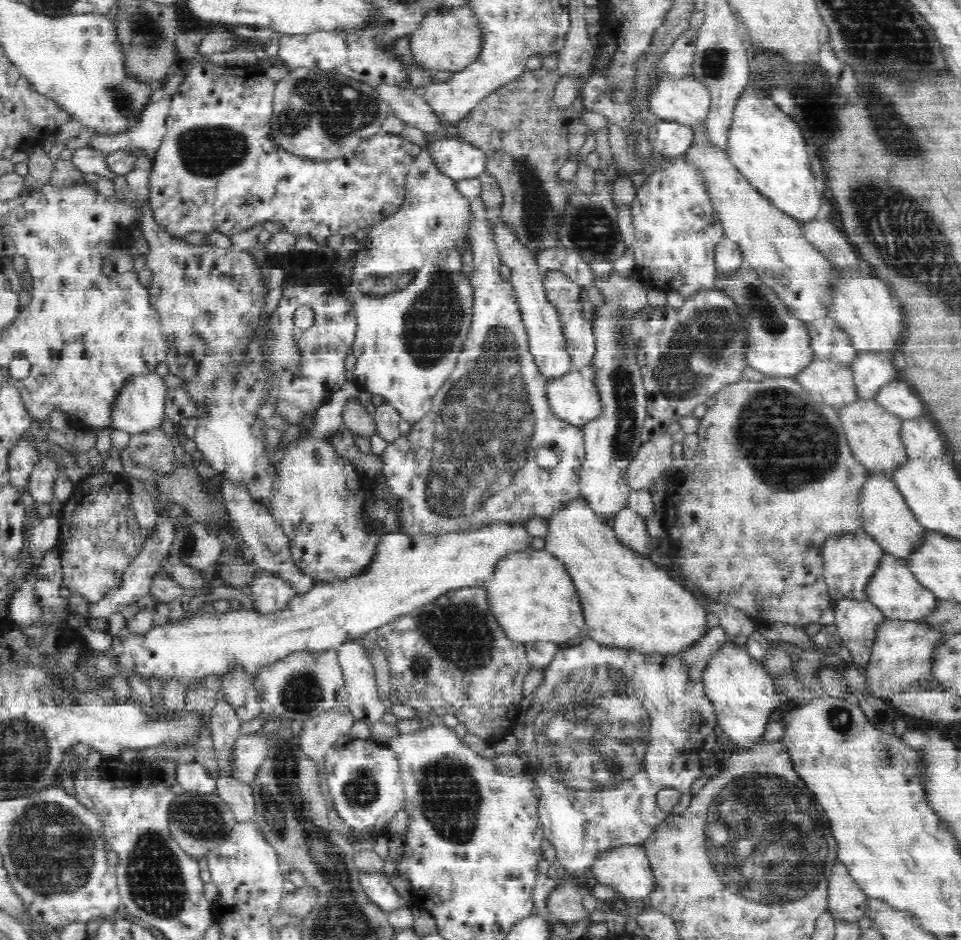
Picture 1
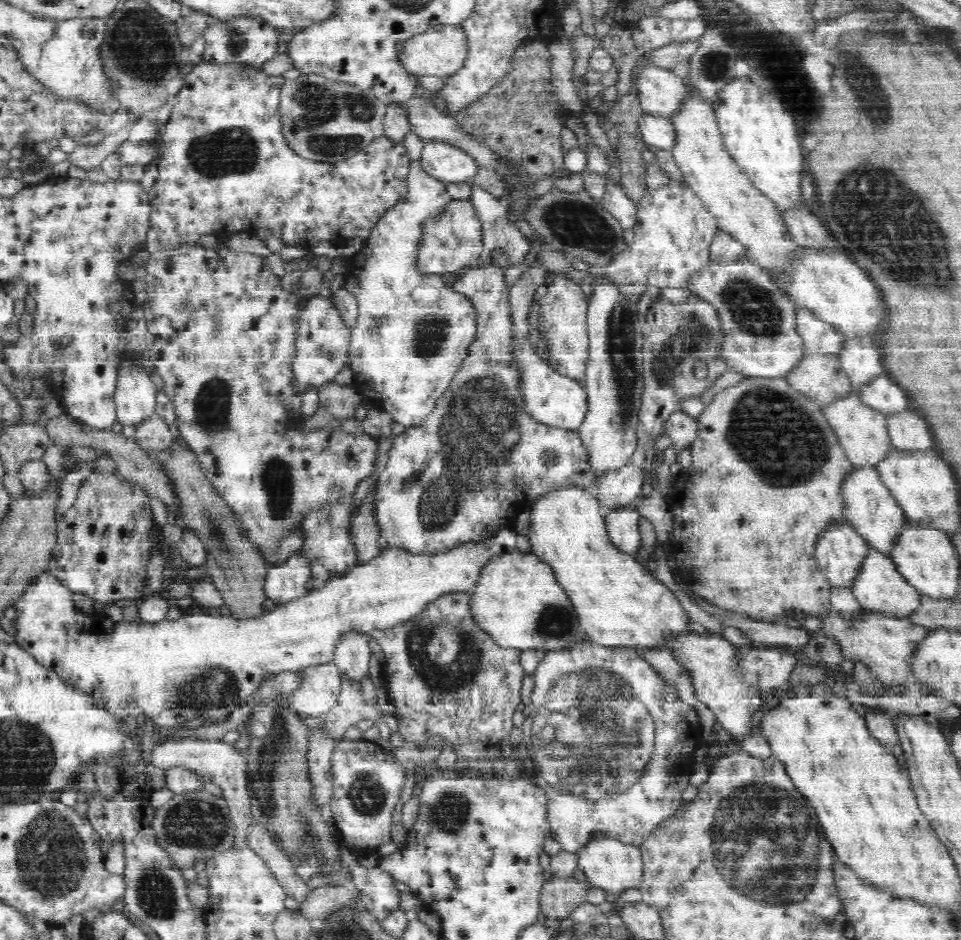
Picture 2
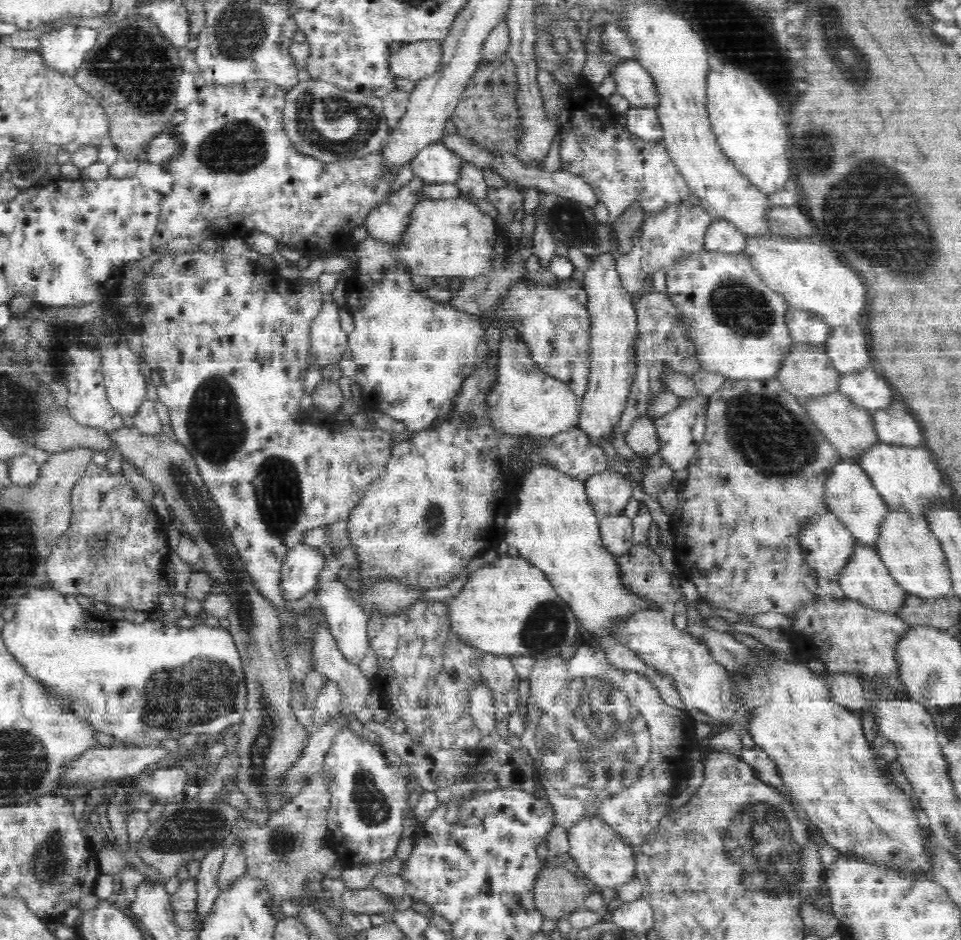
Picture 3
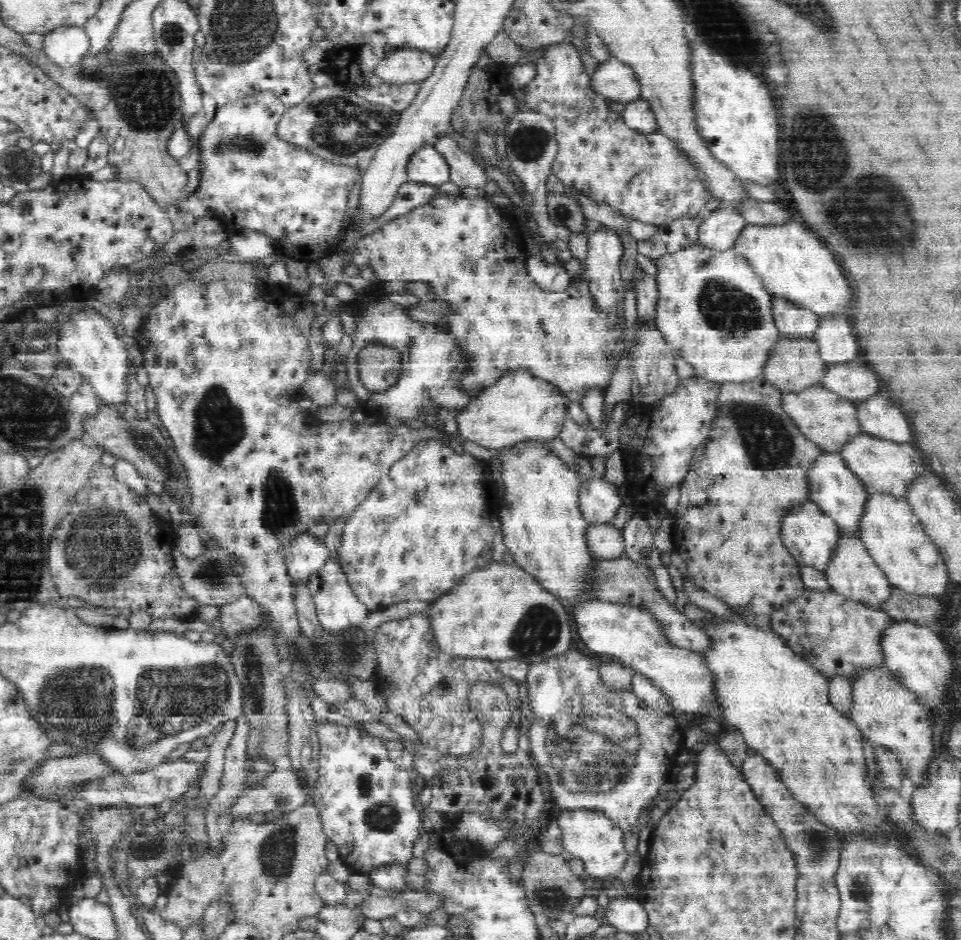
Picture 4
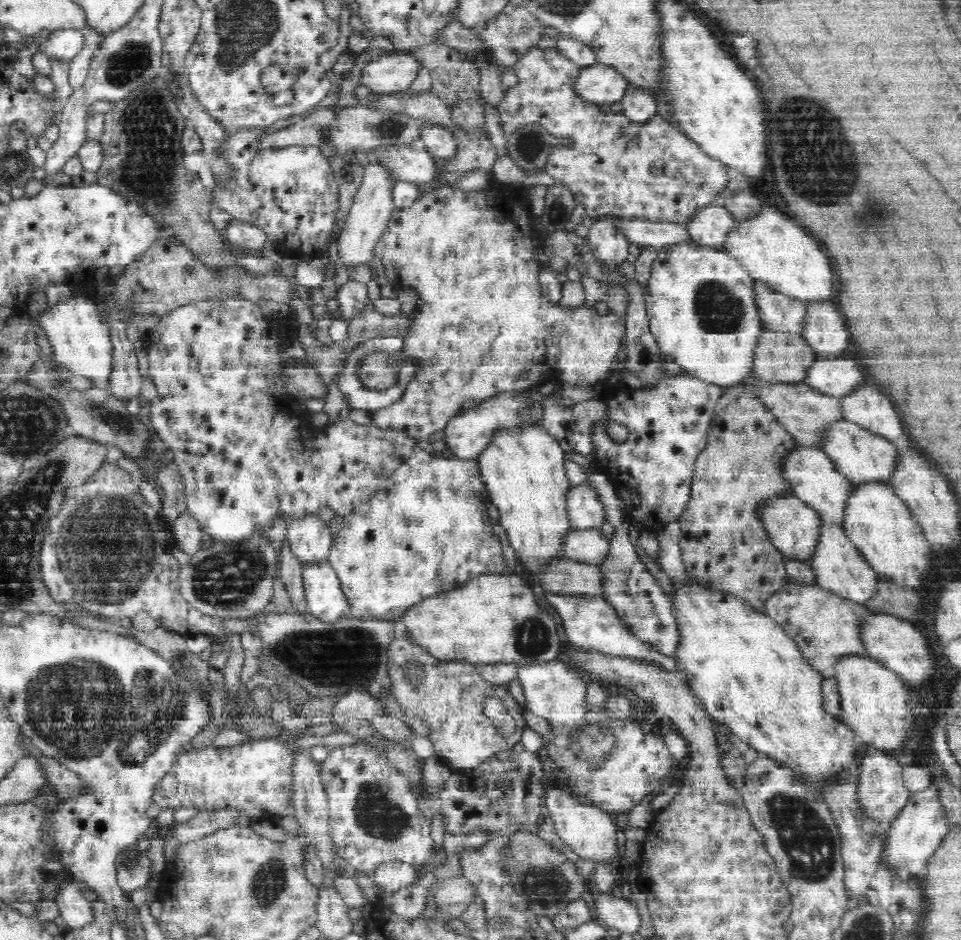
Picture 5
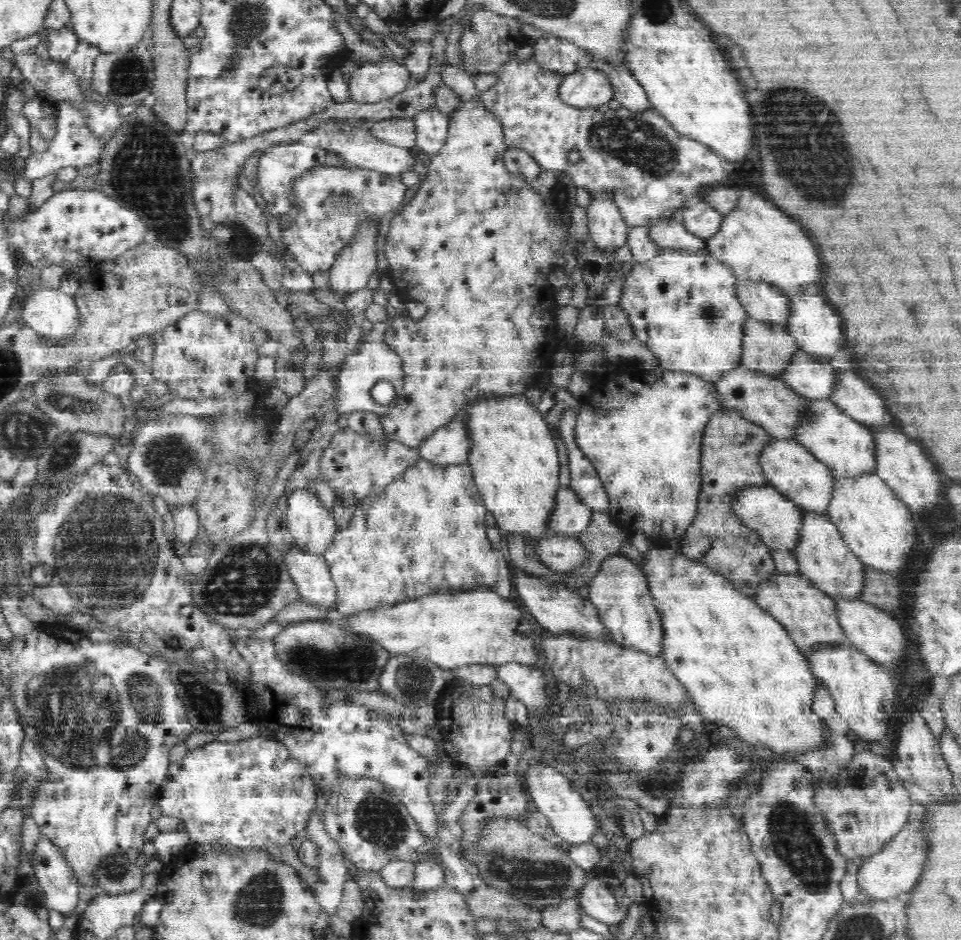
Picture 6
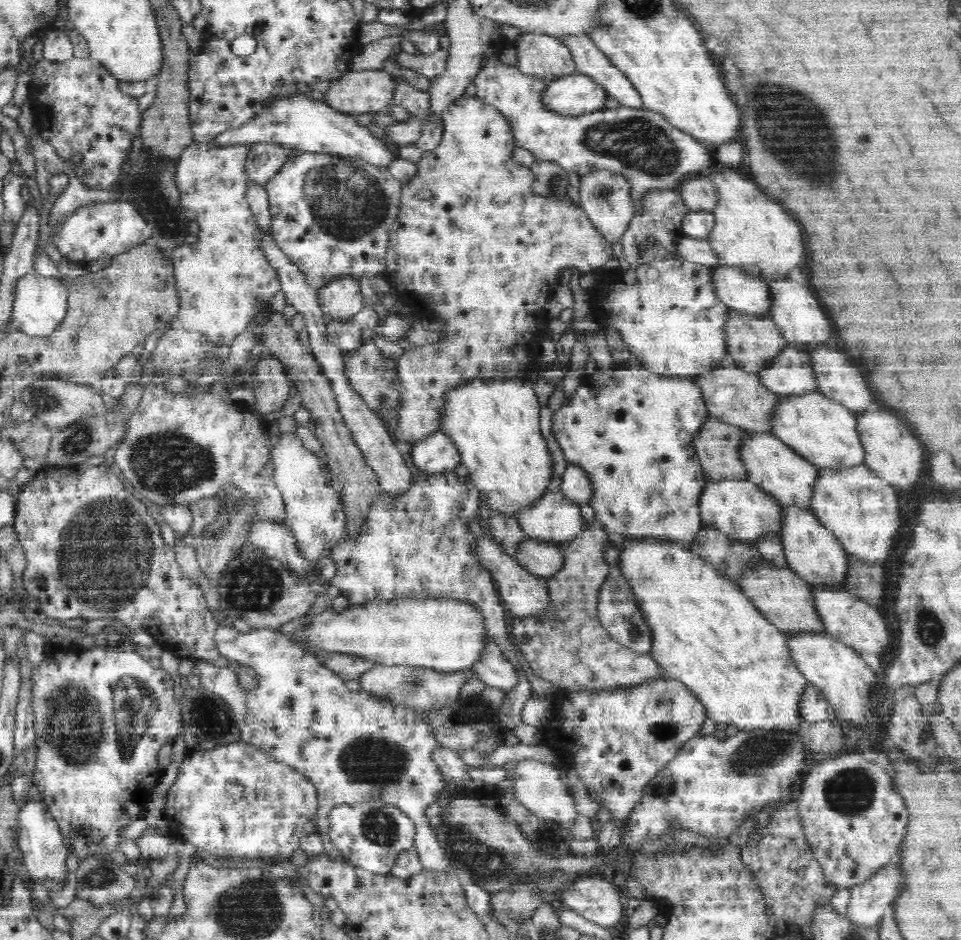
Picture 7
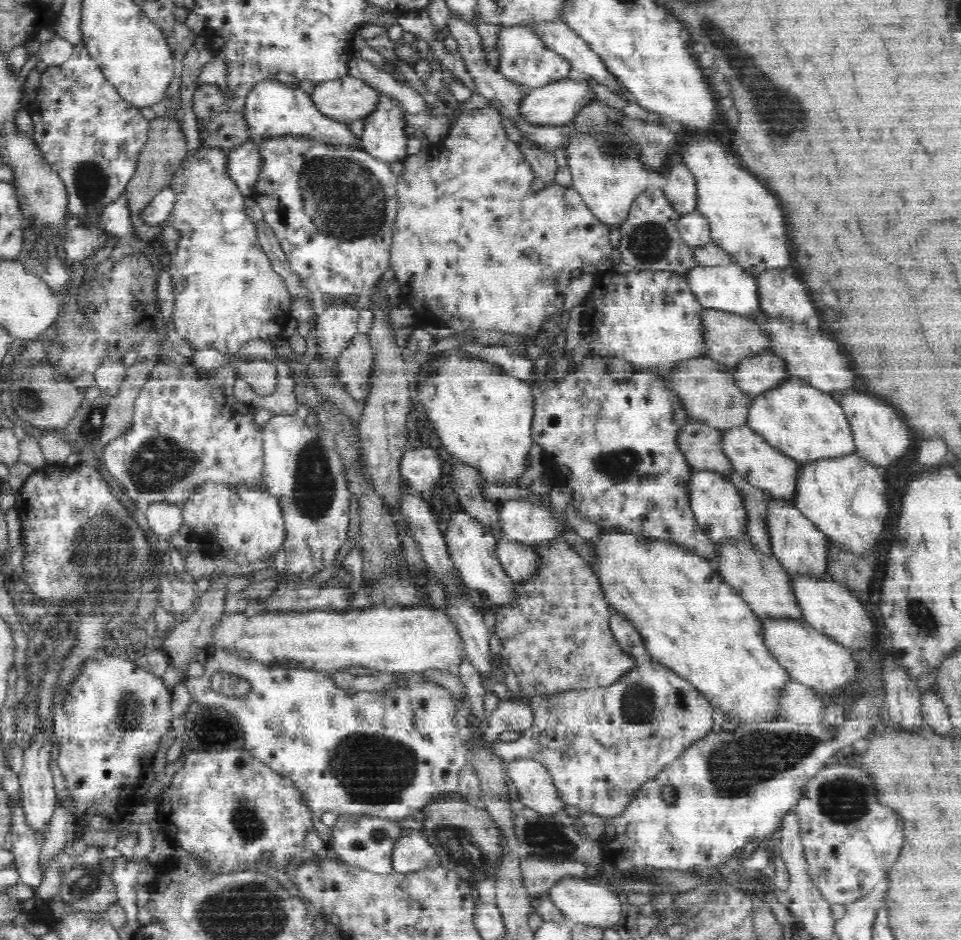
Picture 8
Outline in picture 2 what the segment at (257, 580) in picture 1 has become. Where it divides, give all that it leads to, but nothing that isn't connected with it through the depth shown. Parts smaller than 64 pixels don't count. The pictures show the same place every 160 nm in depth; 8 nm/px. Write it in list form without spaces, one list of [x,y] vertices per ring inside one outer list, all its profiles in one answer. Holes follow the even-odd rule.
[[[298,553],[293,554],[288,560],[267,567],[264,595],[278,606],[290,602],[310,591],[306,588],[309,578],[310,567],[306,559]]]

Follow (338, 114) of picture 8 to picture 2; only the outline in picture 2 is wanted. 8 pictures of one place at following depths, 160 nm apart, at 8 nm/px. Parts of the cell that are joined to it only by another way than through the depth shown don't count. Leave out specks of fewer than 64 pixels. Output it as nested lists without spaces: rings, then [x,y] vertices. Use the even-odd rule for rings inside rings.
[[[460,22],[458,24],[436,24],[436,26],[428,28],[426,32],[417,34],[410,40],[405,40],[404,51],[399,54],[399,60],[405,70],[411,74],[448,77],[463,67],[468,54],[470,54],[469,40],[468,33]]]

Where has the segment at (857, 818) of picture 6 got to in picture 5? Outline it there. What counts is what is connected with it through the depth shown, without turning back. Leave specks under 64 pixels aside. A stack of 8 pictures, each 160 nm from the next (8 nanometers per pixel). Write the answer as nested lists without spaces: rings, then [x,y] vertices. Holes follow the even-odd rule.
[[[873,750],[871,753],[865,752],[860,761],[858,781],[861,805],[876,820],[895,819],[911,794],[904,784],[902,778],[903,767],[900,762],[896,761],[889,752],[878,752],[878,750]]]

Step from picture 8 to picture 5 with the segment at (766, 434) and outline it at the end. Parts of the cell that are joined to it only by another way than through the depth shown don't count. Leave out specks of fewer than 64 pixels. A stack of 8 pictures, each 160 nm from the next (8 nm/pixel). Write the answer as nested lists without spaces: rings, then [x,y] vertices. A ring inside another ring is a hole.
[[[846,420],[830,430],[825,443],[819,448],[830,456],[837,469],[855,486],[866,483],[890,484],[894,482],[895,474],[902,464],[902,452],[896,444]]]

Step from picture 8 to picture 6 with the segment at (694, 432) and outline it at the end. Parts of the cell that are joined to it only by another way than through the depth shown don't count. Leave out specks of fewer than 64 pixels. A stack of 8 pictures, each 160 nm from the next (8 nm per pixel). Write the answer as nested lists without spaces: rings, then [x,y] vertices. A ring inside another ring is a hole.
[[[738,409],[715,412],[703,436],[700,488],[694,521],[680,539],[686,559],[722,575],[738,592],[754,599],[761,588],[779,574],[772,549],[756,530],[744,525],[735,513],[739,496],[747,488],[770,486],[762,468],[762,454],[776,439],[760,424],[750,421]]]

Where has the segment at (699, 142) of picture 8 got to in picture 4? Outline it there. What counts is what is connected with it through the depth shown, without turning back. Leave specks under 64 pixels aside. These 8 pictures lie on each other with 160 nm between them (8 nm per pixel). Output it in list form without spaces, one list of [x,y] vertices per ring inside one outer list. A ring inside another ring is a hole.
[[[794,221],[782,226],[747,224],[738,237],[734,249],[748,259],[768,292],[790,304],[815,312],[820,317],[834,317],[840,316],[840,312],[846,312],[854,302],[854,292],[850,288],[850,282],[848,282],[842,266],[836,262],[834,254],[826,246],[822,246],[820,240],[806,226],[800,226]]]

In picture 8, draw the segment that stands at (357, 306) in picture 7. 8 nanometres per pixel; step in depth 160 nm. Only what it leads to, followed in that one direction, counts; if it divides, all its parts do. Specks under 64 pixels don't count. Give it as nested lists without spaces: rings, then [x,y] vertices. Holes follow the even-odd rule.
[[[334,301],[324,304],[322,313],[317,316],[317,329],[313,332],[319,340],[319,350],[337,358],[346,342],[359,332],[358,319],[359,309],[352,304]]]

